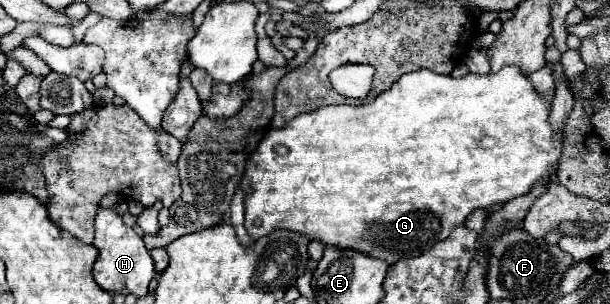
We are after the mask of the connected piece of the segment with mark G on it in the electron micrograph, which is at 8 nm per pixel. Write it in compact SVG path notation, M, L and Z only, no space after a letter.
M506 66L500 72L488 74L466 74L462 78L452 78L444 74L436 74L432 70L418 70L404 74L394 86L370 104L362 106L322 106L310 114L302 114L288 122L282 130L268 130L262 138L254 154L246 162L244 172L244 192L246 192L246 220L244 226L252 238L260 238L270 234L276 228L286 228L304 234L310 240L320 240L324 246L338 246L338 248L352 248L374 258L382 258L388 264L398 260L412 258L418 254L428 252L440 240L446 240L454 226L462 226L468 214L478 208L488 208L492 204L506 204L512 198L528 194L538 182L550 182L556 176L556 168L562 158L562 138L550 126L550 102L536 92L534 84L528 80L526 74L518 66Z

